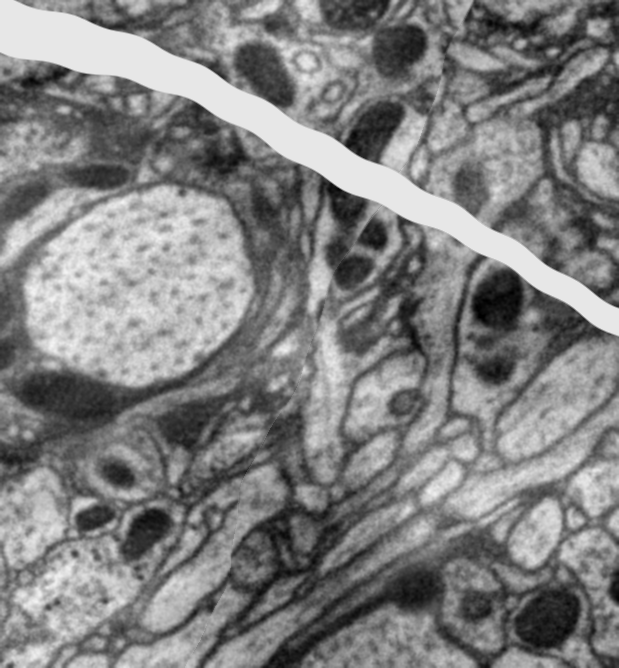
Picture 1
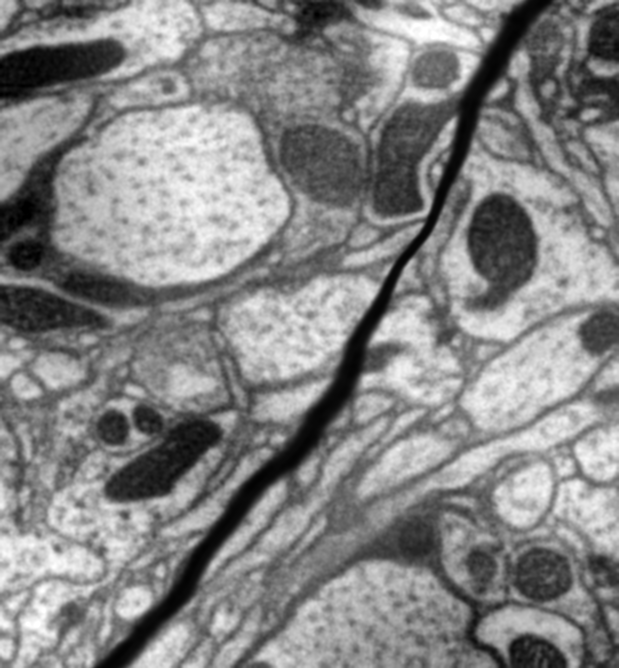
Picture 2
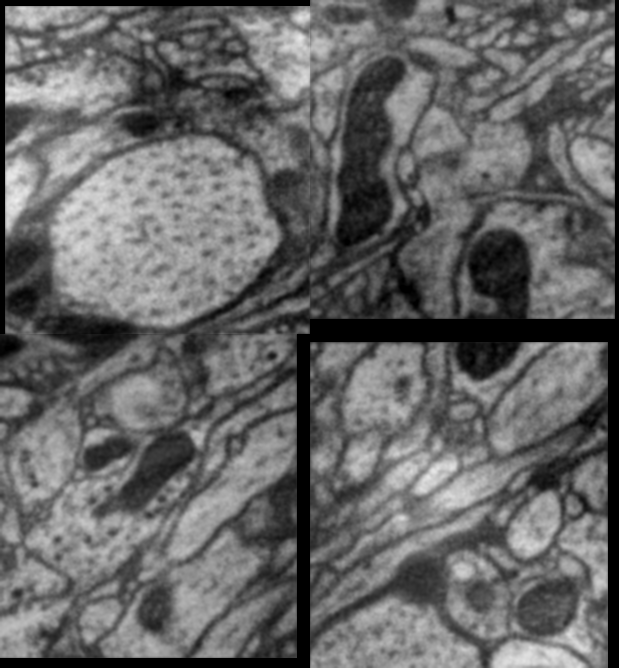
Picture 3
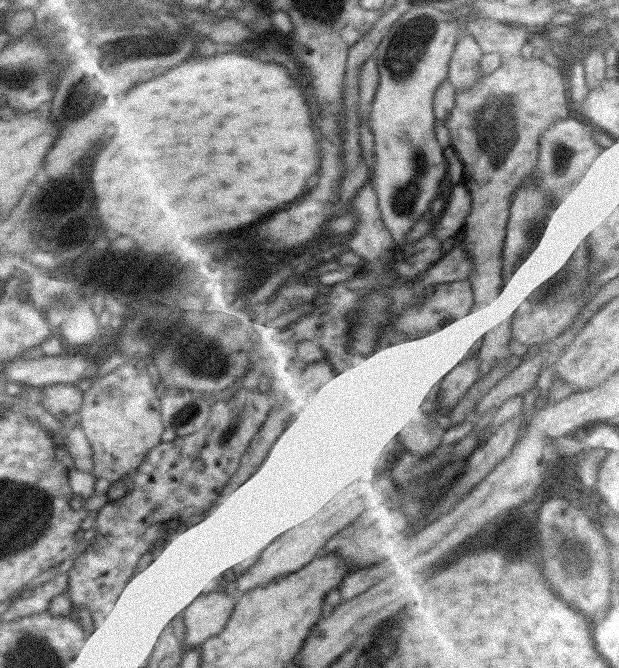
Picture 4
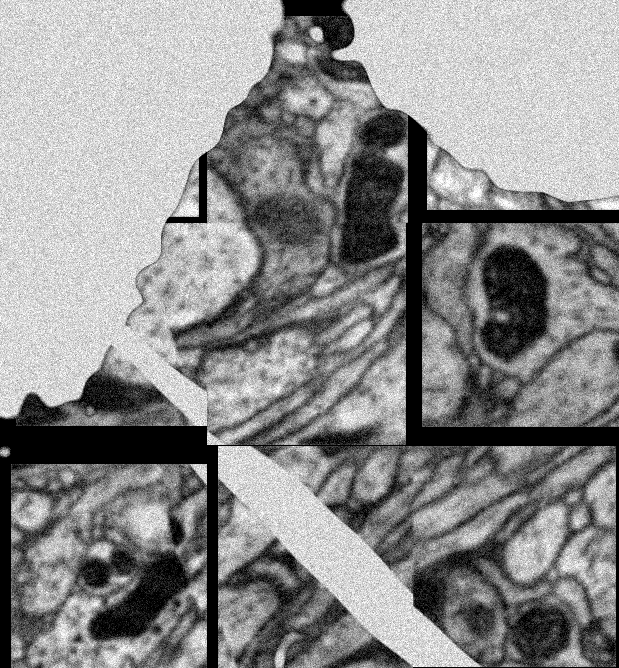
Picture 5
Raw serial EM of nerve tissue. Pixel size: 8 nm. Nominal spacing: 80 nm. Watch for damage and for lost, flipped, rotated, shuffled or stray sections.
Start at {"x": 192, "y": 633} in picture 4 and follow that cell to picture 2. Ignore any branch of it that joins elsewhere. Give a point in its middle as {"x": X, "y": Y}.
{"x": 135, "y": 599}

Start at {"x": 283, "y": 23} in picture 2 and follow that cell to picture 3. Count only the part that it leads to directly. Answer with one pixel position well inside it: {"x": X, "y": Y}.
{"x": 193, "y": 64}

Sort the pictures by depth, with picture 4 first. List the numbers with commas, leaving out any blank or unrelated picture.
4, 1, 3, 5, 2

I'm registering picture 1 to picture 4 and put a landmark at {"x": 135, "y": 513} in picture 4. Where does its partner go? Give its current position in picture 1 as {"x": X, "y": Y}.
{"x": 46, "y": 603}

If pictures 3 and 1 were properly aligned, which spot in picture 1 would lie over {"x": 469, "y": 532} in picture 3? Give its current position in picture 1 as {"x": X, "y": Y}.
{"x": 469, "y": 548}

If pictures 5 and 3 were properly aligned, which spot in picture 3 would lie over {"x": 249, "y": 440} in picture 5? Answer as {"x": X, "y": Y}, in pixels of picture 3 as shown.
{"x": 252, "y": 408}

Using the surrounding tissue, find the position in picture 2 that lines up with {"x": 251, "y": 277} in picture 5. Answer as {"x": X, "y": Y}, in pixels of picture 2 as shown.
{"x": 285, "y": 222}

